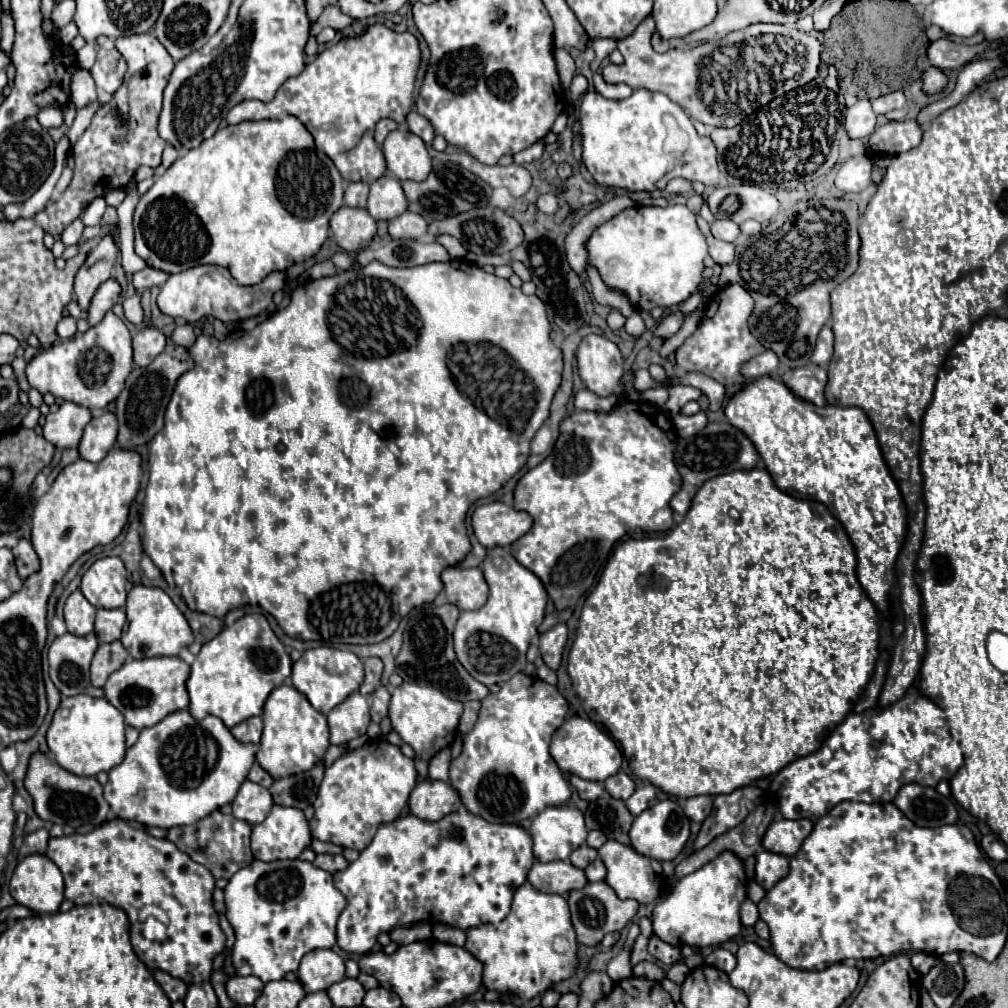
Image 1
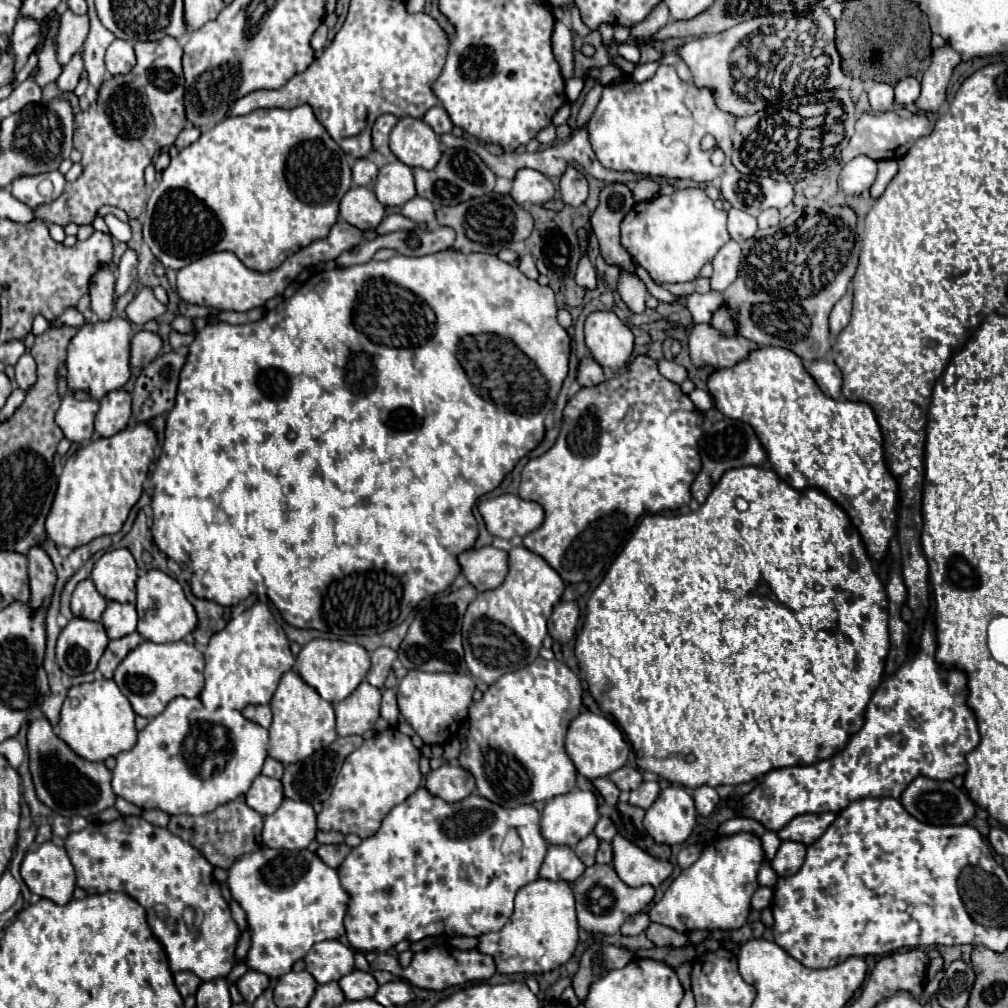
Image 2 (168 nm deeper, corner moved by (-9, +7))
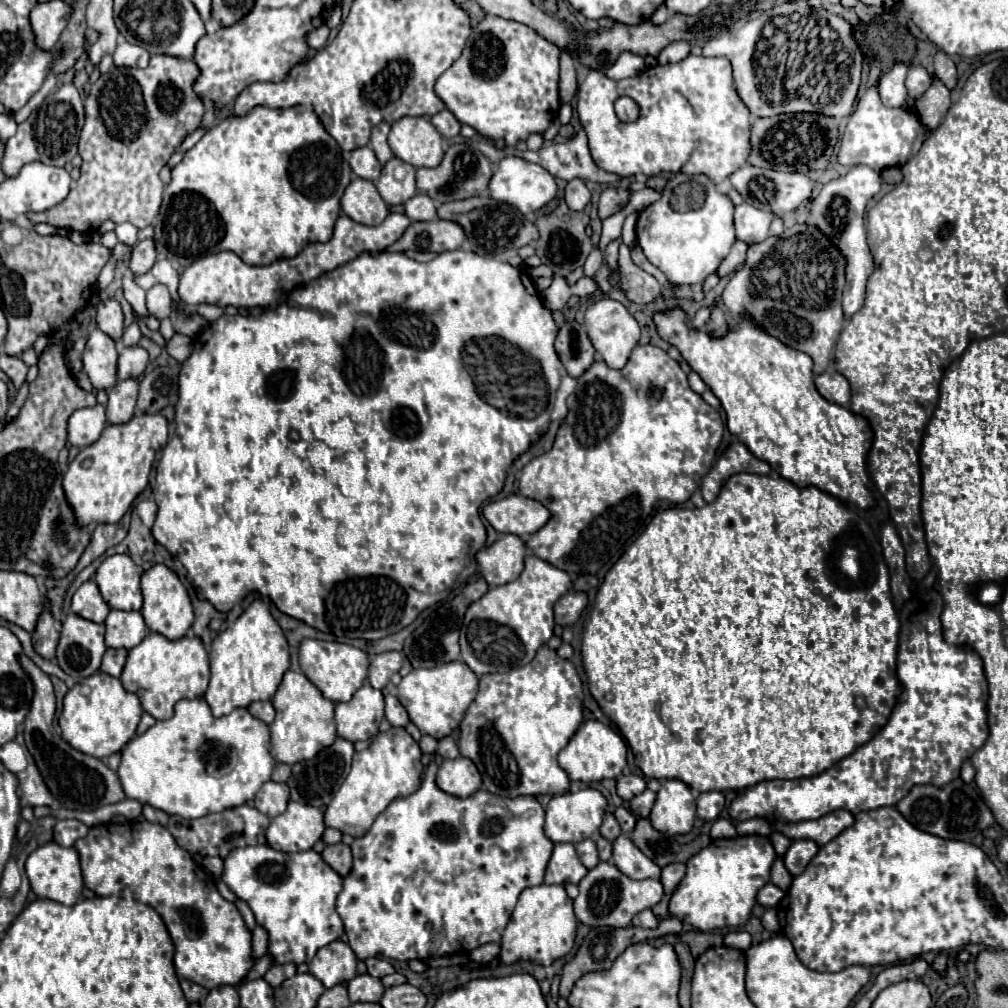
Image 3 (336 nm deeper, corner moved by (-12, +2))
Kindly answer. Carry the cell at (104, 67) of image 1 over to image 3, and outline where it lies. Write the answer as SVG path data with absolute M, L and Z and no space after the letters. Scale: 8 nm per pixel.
M122 42L118 44L116 52L114 52L114 64L116 66L138 66L138 68L146 68L150 60L150 54L132 42Z

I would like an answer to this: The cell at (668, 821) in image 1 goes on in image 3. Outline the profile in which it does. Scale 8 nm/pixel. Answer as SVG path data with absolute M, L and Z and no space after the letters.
M664 780L650 814L652 826L664 834L686 834L696 818L696 798L682 780Z

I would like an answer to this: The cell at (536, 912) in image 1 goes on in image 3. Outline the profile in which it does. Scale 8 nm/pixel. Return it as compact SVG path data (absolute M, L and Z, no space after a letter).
M540 884L526 888L512 912L512 918L502 934L500 960L512 964L516 960L530 960L536 964L552 964L556 958L562 958L574 946L576 936L576 916L572 910L572 898L566 894L564 886Z

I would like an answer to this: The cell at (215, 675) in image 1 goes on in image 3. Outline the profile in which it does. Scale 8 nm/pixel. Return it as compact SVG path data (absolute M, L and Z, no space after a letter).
M254 600L242 612L242 616L238 616L234 620L234 624L230 628L226 628L224 632L220 632L214 638L212 650L210 650L210 686L208 686L206 694L204 694L204 698L206 698L208 706L212 708L212 714L226 716L234 708L246 708L250 702L270 700L274 696L276 688L280 686L282 676L284 676L284 672L288 668L290 668L290 654L288 654L288 642L284 638L282 628L272 618L268 606L262 600Z

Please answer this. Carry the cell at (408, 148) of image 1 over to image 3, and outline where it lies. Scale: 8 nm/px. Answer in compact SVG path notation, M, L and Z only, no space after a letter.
M404 116L392 124L388 144L400 160L416 168L436 168L442 162L442 136L430 120L418 116Z

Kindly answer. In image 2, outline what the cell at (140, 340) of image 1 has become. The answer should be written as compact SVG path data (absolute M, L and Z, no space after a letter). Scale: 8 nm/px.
M139 331L133 335L131 341L131 367L145 367L149 361L157 357L163 347L163 339L159 333Z

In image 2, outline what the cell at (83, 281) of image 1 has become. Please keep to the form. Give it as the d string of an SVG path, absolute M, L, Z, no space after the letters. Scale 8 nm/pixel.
M101 265L97 269L97 273L91 277L91 283L89 283L91 311L101 321L111 317L111 311L113 311L113 285L115 285L113 265Z

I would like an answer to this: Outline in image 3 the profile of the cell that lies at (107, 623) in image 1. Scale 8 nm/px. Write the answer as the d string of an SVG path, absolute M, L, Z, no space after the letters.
M110 610L106 622L106 646L108 648L126 648L140 644L146 636L146 624L140 612Z

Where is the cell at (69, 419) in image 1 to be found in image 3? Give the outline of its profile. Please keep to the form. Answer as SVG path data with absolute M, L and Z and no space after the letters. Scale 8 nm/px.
M102 404L76 410L68 420L68 442L76 448L86 448L100 438L106 424L108 422Z

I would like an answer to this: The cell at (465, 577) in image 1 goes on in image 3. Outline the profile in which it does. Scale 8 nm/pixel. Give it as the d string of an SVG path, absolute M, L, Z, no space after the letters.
M504 534L492 546L478 552L478 566L490 586L516 580L524 570L526 544L516 534Z

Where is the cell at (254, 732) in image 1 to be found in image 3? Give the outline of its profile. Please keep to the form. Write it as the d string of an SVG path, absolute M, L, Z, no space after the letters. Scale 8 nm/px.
M252 702L252 704L248 706L248 712L250 712L254 718L264 720L266 724L272 724L272 718L274 718L272 702Z

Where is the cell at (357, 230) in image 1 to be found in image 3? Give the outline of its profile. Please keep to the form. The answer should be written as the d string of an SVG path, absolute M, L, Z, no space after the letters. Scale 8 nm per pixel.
M354 176L342 196L342 212L360 224L378 226L388 216L388 206L370 180Z

